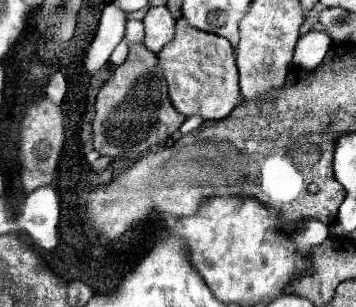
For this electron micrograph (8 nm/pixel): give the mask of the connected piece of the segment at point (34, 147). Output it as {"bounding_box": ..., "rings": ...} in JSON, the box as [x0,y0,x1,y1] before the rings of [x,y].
{"bounding_box":[20,98,64,194],"rings":[[[48,98],[32,102],[26,108],[24,120],[20,124],[20,164],[22,164],[20,180],[28,194],[52,182],[62,146],[64,146],[64,114],[60,106],[52,104]]]}

